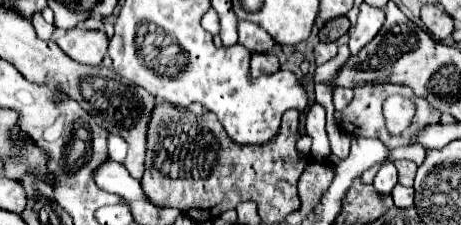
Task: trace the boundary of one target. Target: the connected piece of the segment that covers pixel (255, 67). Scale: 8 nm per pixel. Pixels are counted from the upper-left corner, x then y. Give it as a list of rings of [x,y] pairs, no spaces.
[[[253,53],[251,57],[251,75],[261,77],[261,75],[271,75],[281,69],[279,59],[273,53]]]

